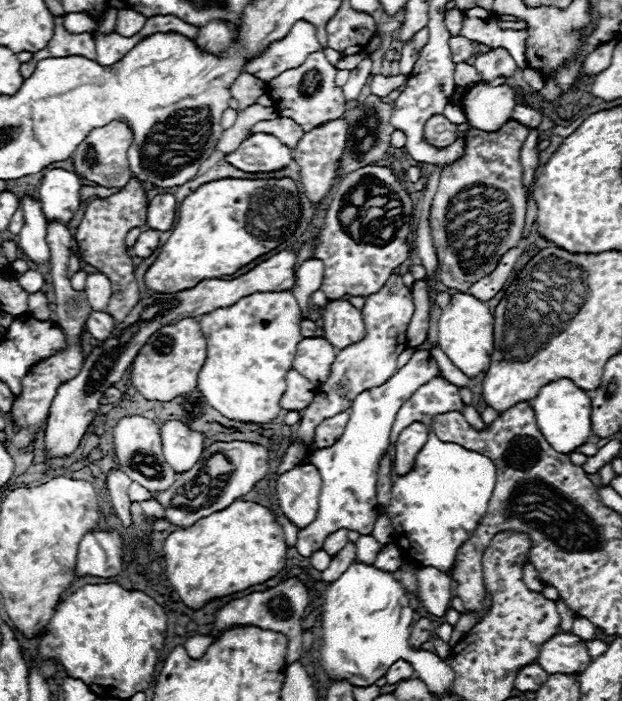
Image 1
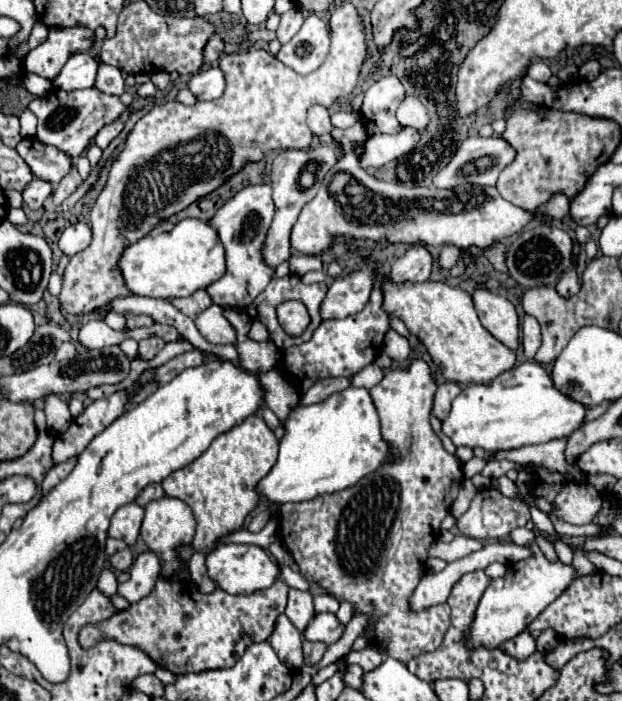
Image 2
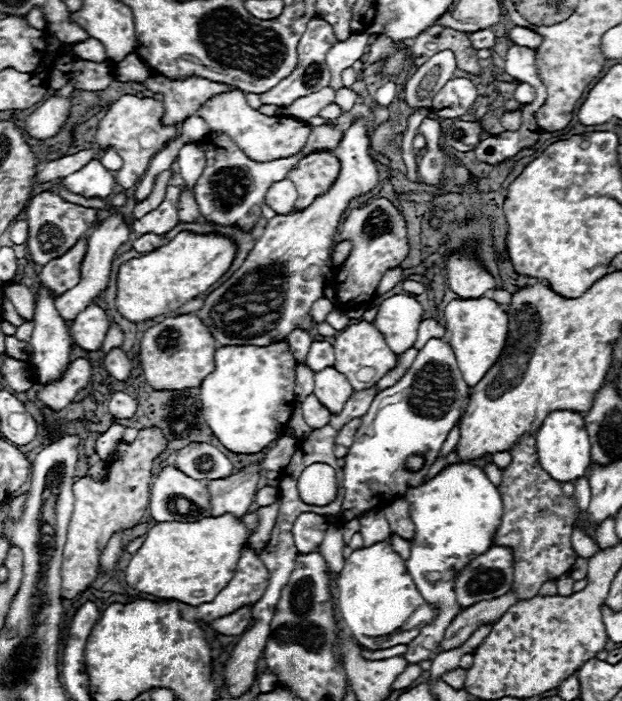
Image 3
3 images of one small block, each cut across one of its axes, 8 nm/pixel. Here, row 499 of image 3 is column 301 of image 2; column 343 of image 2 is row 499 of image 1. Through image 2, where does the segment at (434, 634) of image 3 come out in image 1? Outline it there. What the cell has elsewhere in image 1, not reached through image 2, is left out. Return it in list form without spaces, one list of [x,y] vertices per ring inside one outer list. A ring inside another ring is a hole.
[[[438,440],[436,448],[438,450],[426,450],[424,446],[424,450],[420,450],[416,458],[418,466],[408,476],[394,476],[392,500],[390,508],[386,508],[386,514],[394,524],[394,544],[402,550],[404,558],[410,564],[434,566],[438,570],[448,572],[452,570],[458,548],[472,536],[472,532],[478,528],[480,520],[488,510],[488,502],[496,484],[496,466],[490,458],[472,450],[462,450],[458,444],[442,444]]]

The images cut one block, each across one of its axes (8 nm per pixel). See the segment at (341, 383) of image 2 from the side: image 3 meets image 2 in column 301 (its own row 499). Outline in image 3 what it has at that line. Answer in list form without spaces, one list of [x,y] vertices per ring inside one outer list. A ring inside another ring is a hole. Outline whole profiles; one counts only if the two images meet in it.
[[[398,498],[390,506],[386,506],[384,516],[386,516],[386,520],[390,524],[390,530],[394,534],[402,536],[408,542],[414,540],[414,524],[410,520],[410,506],[404,498]]]

